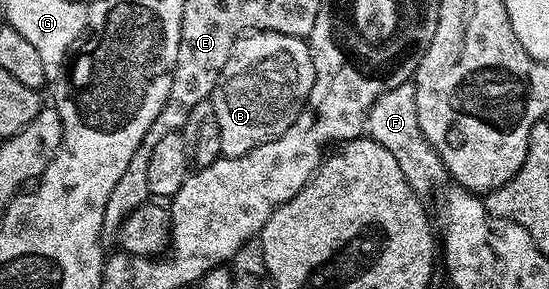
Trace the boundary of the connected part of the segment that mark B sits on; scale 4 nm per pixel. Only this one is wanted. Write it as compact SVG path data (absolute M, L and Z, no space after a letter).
M253 31L241 35L230 49L230 57L226 57L226 65L222 65L222 73L210 96L214 113L218 113L218 130L222 133L221 156L229 159L250 153L250 149L286 133L306 105L313 85L314 65L304 39L281 31Z

